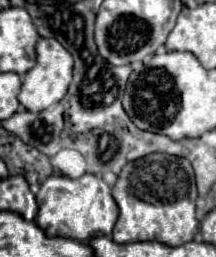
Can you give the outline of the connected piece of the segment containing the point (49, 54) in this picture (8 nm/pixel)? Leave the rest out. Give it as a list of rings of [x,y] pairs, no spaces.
[[[39,38],[39,42],[35,44],[35,52],[37,52],[37,62],[23,76],[23,86],[19,92],[19,102],[29,112],[41,112],[57,104],[65,96],[73,76],[73,57],[59,42],[55,42],[55,38]]]

